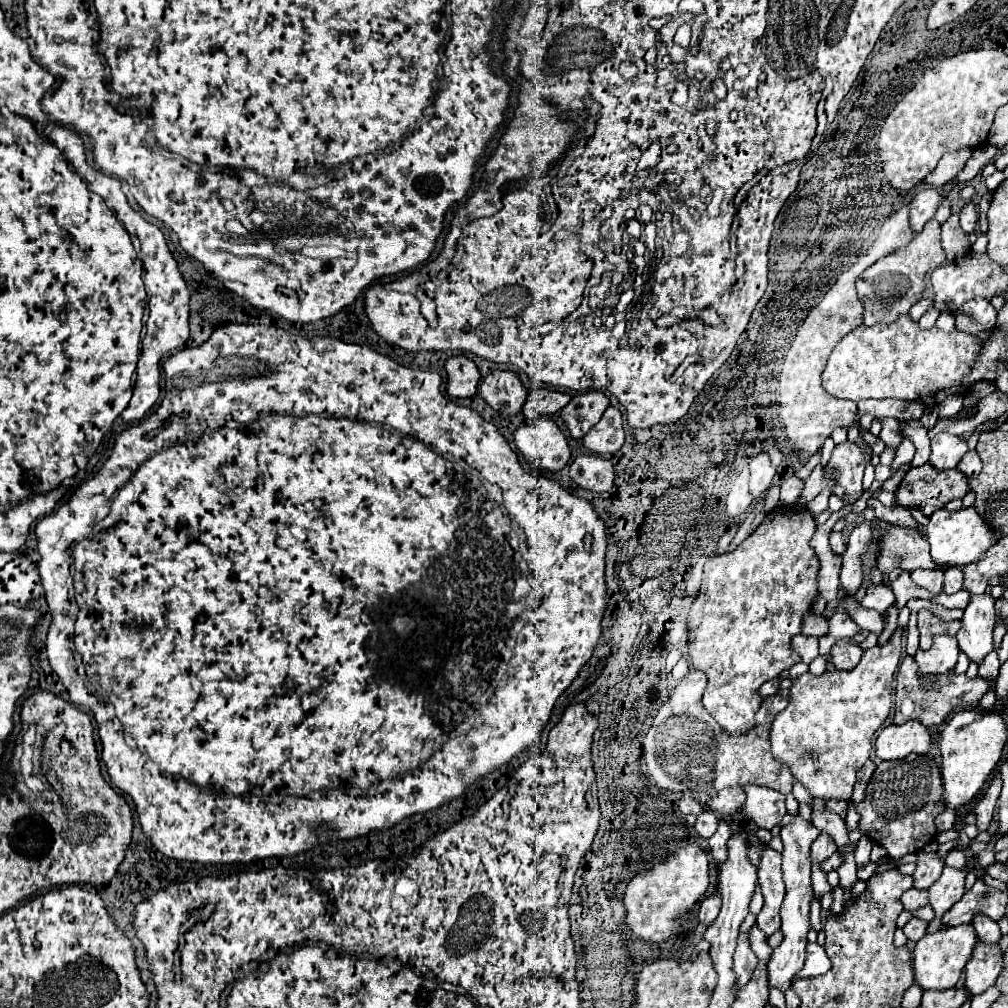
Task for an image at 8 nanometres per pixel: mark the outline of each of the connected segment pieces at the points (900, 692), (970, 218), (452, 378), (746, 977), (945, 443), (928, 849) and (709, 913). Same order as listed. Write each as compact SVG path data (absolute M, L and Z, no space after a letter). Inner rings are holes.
M904 657L900 669L898 669L898 677L896 677L896 711L894 711L894 723L906 723L906 721L920 721L924 727L936 727L942 721L948 719L948 715L954 709L964 709L964 707L974 707L978 705L980 697L988 691L988 687L992 685L986 679L968 679L966 675L940 675L934 679L920 679L918 677L918 667L916 661L912 657Z
M966 203L960 211L960 227L964 229L964 233L972 233L976 229L976 223L978 223L978 213L976 213L976 207L974 203Z
M458 355L448 359L446 363L448 371L448 395L452 399L466 399L474 397L478 391L480 371L466 355Z
M740 933L736 953L734 953L734 973L738 977L738 985L746 985L750 981L756 965L758 965L758 959L754 957L754 951L750 949L748 933Z
M938 433L932 439L932 453L930 453L928 463L936 471L954 469L958 465L958 461L964 457L966 451L968 451L966 441L962 441L960 437L948 435L948 433Z
M936 841L930 842L918 852L916 871L914 871L914 887L916 889L930 889L930 885L940 877L942 873L942 859L933 851L937 851L939 844Z
M716 891L716 893L712 893L712 895L708 895L708 897L702 901L702 905L700 905L700 913L698 913L700 923L710 925L710 923L714 921L714 917L718 915L720 905L722 905L722 897L720 897L720 893L718 893L718 891Z

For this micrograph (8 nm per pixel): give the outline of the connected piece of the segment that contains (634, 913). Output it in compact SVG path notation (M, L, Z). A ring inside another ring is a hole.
M696 843L686 845L664 861L640 871L630 879L624 893L624 907L628 911L628 927L644 941L662 943L676 935L682 925L682 915L704 897L708 889L708 857ZM688 907L688 909L686 909Z

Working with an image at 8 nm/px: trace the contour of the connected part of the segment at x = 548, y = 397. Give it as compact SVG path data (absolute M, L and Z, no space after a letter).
M532 389L528 393L528 399L524 403L522 415L526 419L540 419L540 417L548 417L558 413L560 409L564 409L568 405L572 397L568 393L556 391L556 389Z

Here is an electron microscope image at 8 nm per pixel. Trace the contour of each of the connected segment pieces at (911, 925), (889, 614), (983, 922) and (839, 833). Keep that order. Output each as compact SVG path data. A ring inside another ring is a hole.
M910 919L906 925L904 925L904 935L908 937L908 941L920 941L924 935L926 935L926 927L928 923L922 921L922 919Z
M894 604L886 609L885 614L883 615L884 630L878 638L878 645L884 646L891 634L897 628L898 613L899 611L896 609L896 606Z
M978 913L978 917L974 917L972 925L974 925L974 929L976 929L980 941L984 941L984 943L988 943L988 945L998 943L1000 937L1002 937L1002 935L1000 935L1000 927L998 927L998 923L992 921L990 917L982 915L982 913Z
M813 796L810 805L812 809L812 823L820 831L827 832L838 846L838 851L856 851L856 845L851 843L846 830L846 823L837 814L831 811L825 811L825 800Z

